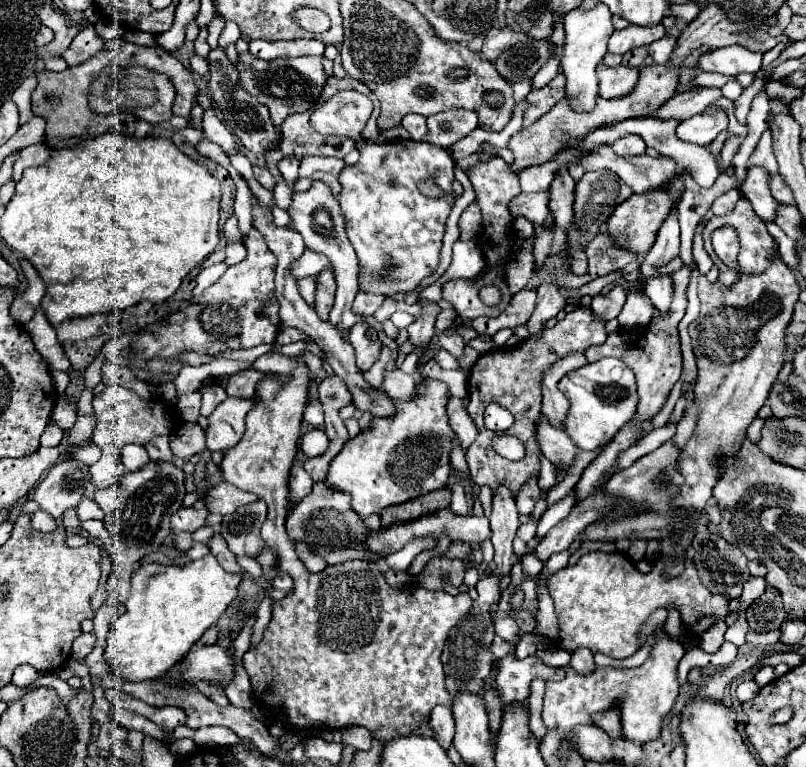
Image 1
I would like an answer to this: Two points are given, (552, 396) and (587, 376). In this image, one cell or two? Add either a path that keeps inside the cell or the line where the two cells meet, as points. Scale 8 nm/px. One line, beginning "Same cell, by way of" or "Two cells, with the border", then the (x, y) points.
Two cells, with the border (564, 429), (566, 413), (569, 411), (570, 404), (565, 394), (559, 390), (559, 382), (569, 372), (578, 370), (588, 363)

